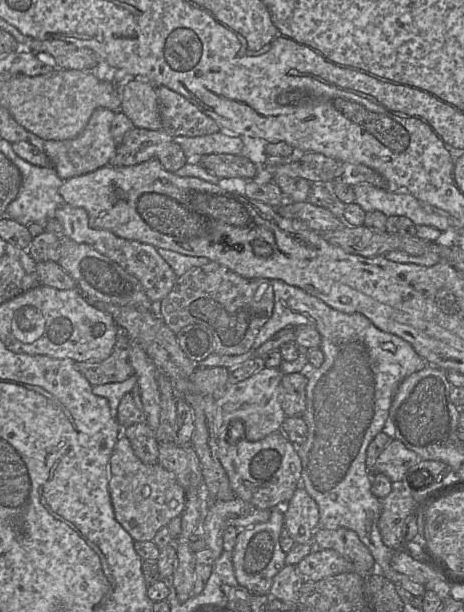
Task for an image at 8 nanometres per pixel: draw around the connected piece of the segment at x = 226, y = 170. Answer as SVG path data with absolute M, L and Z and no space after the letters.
M209 154L199 158L198 164L219 179L249 181L257 174L258 167L243 155Z

